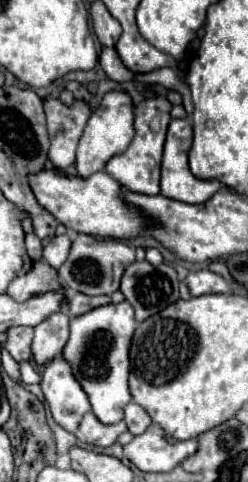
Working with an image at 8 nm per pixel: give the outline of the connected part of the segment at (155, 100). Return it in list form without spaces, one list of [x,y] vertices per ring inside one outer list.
[[[149,97],[141,101],[135,107],[135,137],[129,145],[129,149],[121,155],[115,155],[113,159],[107,161],[105,171],[117,179],[125,189],[133,193],[145,193],[145,195],[157,195],[159,193],[159,169],[161,169],[161,153],[163,153],[163,143],[169,127],[169,111],[171,103],[165,97]]]

